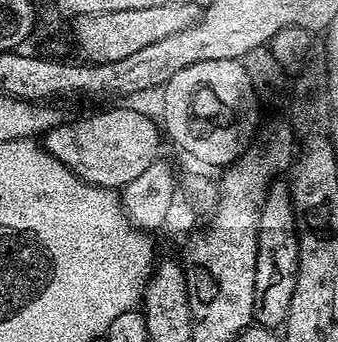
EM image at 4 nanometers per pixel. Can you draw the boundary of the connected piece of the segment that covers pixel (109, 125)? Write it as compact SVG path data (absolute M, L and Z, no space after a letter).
M116 106L113 110L80 118L77 122L61 122L43 135L42 145L50 152L50 156L57 158L84 182L119 191L141 172L146 172L152 162L157 161L159 138L162 136L157 123L155 126L142 111L131 110L128 106Z

